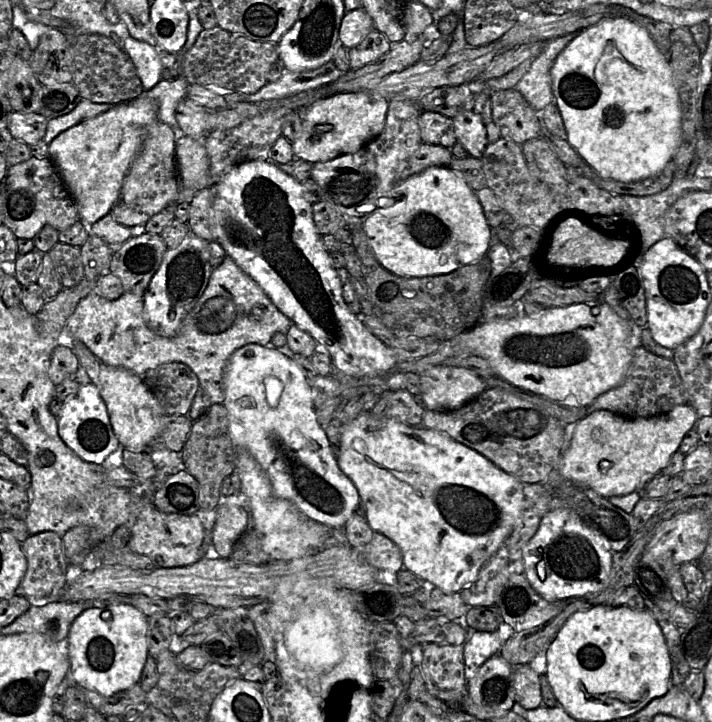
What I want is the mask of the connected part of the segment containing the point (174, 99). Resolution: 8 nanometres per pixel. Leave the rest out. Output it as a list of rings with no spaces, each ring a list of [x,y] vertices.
[[[183,77],[174,80],[162,79],[149,91],[144,91],[141,98],[150,99],[157,105],[157,120],[167,124],[175,132],[180,128],[175,118],[175,109],[178,103],[186,98],[188,87]]]

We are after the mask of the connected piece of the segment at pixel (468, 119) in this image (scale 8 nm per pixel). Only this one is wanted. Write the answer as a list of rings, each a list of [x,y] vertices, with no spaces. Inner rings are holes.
[[[473,110],[459,111],[453,118],[456,140],[466,149],[468,155],[481,159],[487,142],[485,124]]]

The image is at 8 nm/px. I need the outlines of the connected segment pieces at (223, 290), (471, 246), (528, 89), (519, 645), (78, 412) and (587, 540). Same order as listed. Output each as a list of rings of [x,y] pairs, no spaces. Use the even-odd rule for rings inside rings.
[[[228,256],[224,259],[224,261],[221,263],[220,266],[216,267],[212,271],[212,274],[210,276],[208,285],[204,293],[199,298],[199,300],[197,301],[193,309],[190,311],[190,313],[184,320],[179,332],[175,336],[166,337],[166,336],[160,335],[149,326],[146,320],[146,316],[145,316],[143,299],[144,297],[138,297],[133,294],[124,293],[117,300],[108,300],[106,298],[101,297],[97,293],[93,292],[79,302],[79,304],[77,305],[72,315],[69,317],[65,326],[65,330],[73,338],[83,342],[85,346],[92,352],[92,354],[96,356],[104,364],[111,366],[111,367],[117,367],[117,368],[123,368],[123,369],[129,370],[132,373],[141,377],[143,377],[148,370],[154,369],[164,363],[181,362],[187,365],[197,376],[199,385],[200,385],[194,397],[192,405],[188,413],[186,414],[186,416],[188,416],[193,422],[198,420],[212,405],[223,403],[225,399],[224,386],[223,386],[223,377],[224,377],[225,367],[227,365],[227,362],[230,356],[237,349],[247,344],[251,344],[251,343],[268,347],[271,344],[271,339],[275,333],[282,332],[286,334],[287,330],[292,325],[292,322],[290,321],[290,319],[277,308],[277,306],[272,302],[272,300],[267,296],[267,294],[258,286],[258,284],[253,279],[251,279],[245,272],[243,272],[241,268]]]
[[[429,167],[422,172],[405,179],[404,181],[396,184],[391,190],[391,198],[394,200],[394,203],[391,206],[386,208],[377,208],[363,218],[363,227],[372,252],[379,264],[390,273],[404,278],[449,274],[462,266],[476,262],[487,255],[489,248],[491,247],[491,227],[487,223],[483,208],[475,196],[475,192],[469,187],[466,181],[449,167]]]
[[[572,32],[547,42],[545,48],[532,61],[529,69],[516,84],[516,89],[537,113],[553,103],[551,66],[577,34],[578,32]]]
[[[572,600],[551,620],[539,626],[515,631],[505,642],[499,655],[512,666],[528,664],[544,647],[554,641],[559,629],[576,611],[590,609],[586,600]]]
[[[92,382],[81,385],[76,393],[67,398],[57,420],[61,439],[89,464],[103,465],[104,461],[119,445],[106,404],[100,396],[98,388]]]
[[[571,510],[547,512],[523,550],[524,575],[534,590],[548,601],[582,597],[604,589],[612,573],[612,553],[602,537]]]

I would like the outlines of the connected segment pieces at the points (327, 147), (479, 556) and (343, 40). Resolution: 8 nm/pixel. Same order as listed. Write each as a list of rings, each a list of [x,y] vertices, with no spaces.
[[[370,91],[335,93],[311,103],[302,111],[302,130],[292,143],[295,158],[314,164],[358,152],[383,131],[388,105],[388,100]]]
[[[363,413],[352,422],[342,426],[341,443],[337,462],[341,471],[351,480],[364,505],[365,519],[375,533],[380,533],[393,541],[402,553],[403,568],[432,584],[444,593],[459,593],[474,582],[480,568],[500,548],[512,532],[523,508],[522,485],[511,474],[503,471],[485,456],[455,441],[447,434],[423,426],[411,427],[390,418],[376,419]]]
[[[364,9],[346,11],[339,29],[338,44],[342,44],[346,49],[353,48],[373,30],[373,20]]]

